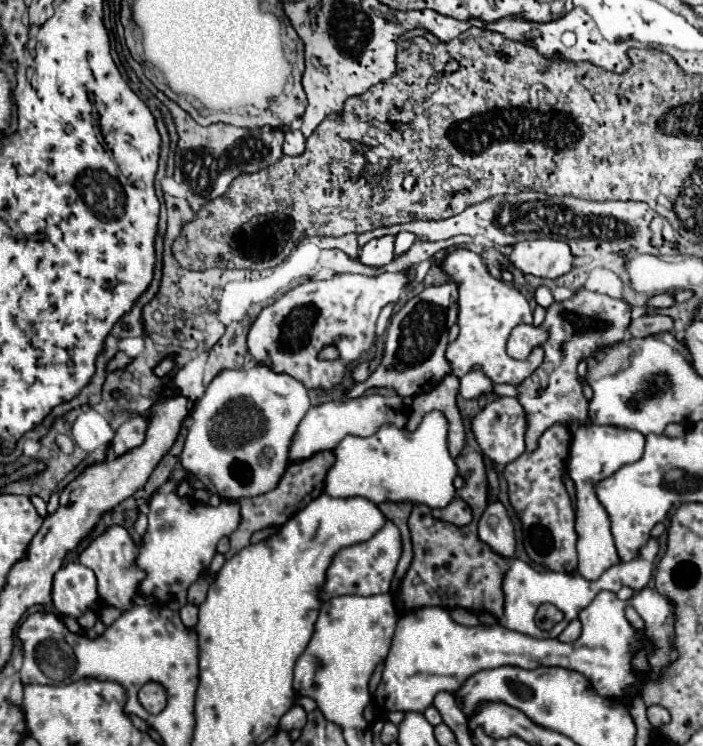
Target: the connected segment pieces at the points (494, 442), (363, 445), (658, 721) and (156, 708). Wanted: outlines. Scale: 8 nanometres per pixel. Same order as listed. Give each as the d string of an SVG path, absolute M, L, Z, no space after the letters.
M500 397L488 403L472 421L472 431L486 457L496 461L500 467L514 461L524 453L524 433L526 433L526 413L516 397Z
M430 411L424 415L422 423L414 433L406 429L398 429L392 423L380 425L380 429L370 437L348 435L344 437L334 455L336 463L326 475L326 493L330 497L366 497L372 503L412 503L412 505L428 505L430 509L442 509L456 499L454 479L458 477L458 467L448 449L448 421L442 411Z
M650 705L648 707L648 719L650 719L652 727L658 729L658 727L662 727L662 725L666 725L670 721L670 713L660 705Z
M146 683L140 689L138 699L148 713L160 713L166 707L166 691L158 683Z

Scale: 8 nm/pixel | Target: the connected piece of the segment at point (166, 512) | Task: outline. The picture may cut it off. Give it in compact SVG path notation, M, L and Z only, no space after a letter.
M156 493L150 499L148 531L138 553L138 567L146 571L146 579L140 583L140 593L154 597L172 597L168 607L180 609L186 605L188 587L204 573L216 555L216 545L222 537L230 535L238 527L238 505L222 501L218 507L200 505L192 499L172 493Z

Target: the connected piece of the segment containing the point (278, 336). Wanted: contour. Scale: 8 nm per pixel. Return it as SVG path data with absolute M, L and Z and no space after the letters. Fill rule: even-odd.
M382 273L378 277L364 277L364 275L334 275L326 281L306 281L286 295L282 295L276 303L262 309L258 319L254 321L248 333L248 353L252 355L254 363L266 365L276 373L286 373L298 379L306 389L322 389L332 391L344 381L346 369L350 363L358 361L358 357L368 351L376 337L376 319L384 305L398 301L402 291L406 289L408 277L404 273ZM326 347L338 347L338 357L328 361L320 359L318 353Z

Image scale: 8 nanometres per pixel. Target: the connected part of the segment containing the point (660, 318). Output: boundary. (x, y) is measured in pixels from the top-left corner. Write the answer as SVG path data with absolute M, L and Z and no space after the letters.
M644 315L638 319L630 321L628 333L632 337L648 337L648 335L656 335L656 333L664 333L664 331L672 331L672 319L664 317L664 315Z

